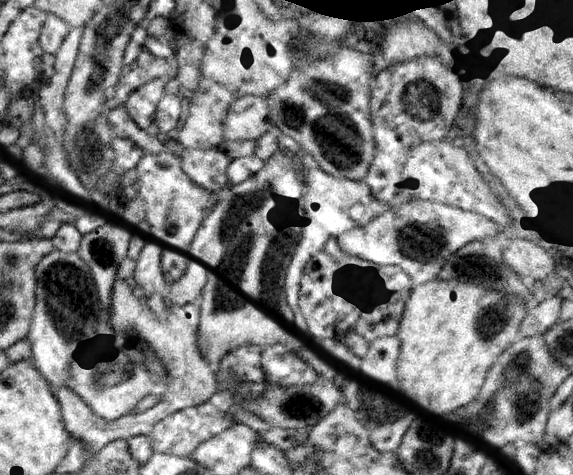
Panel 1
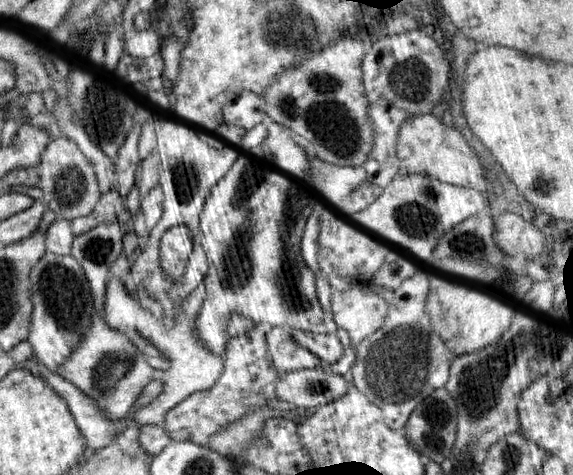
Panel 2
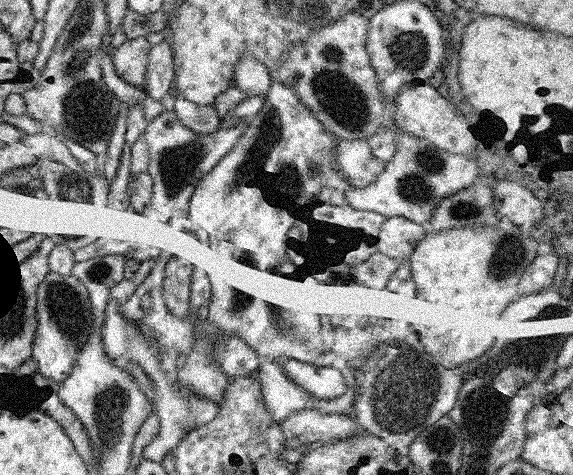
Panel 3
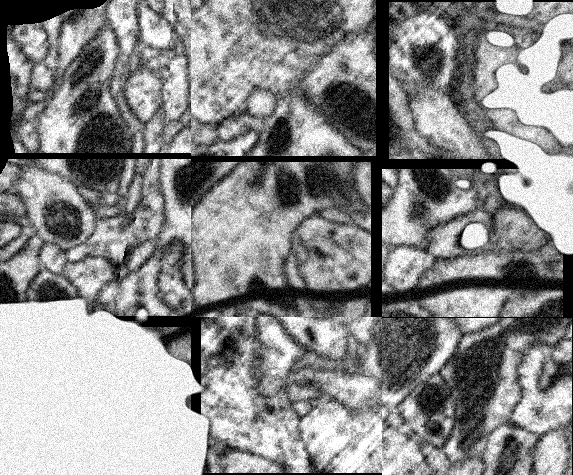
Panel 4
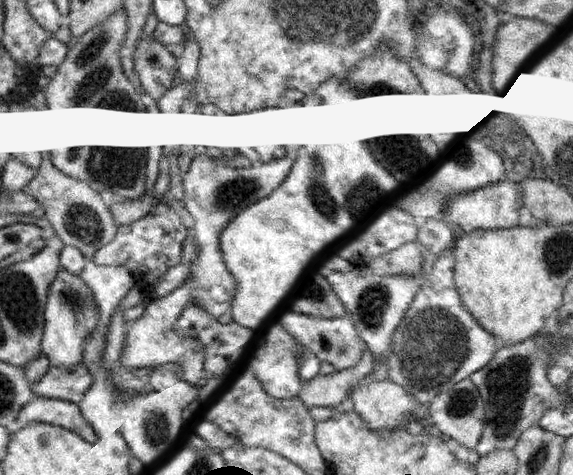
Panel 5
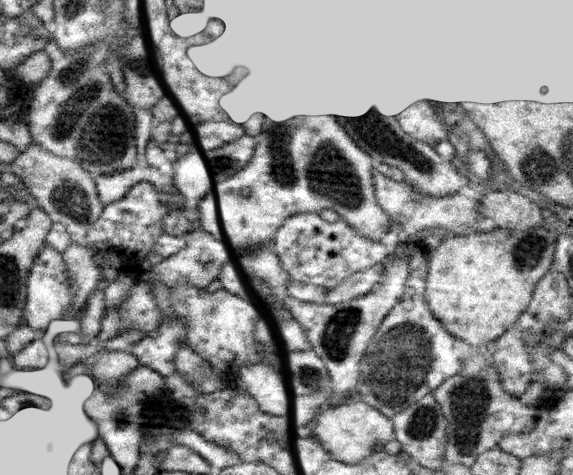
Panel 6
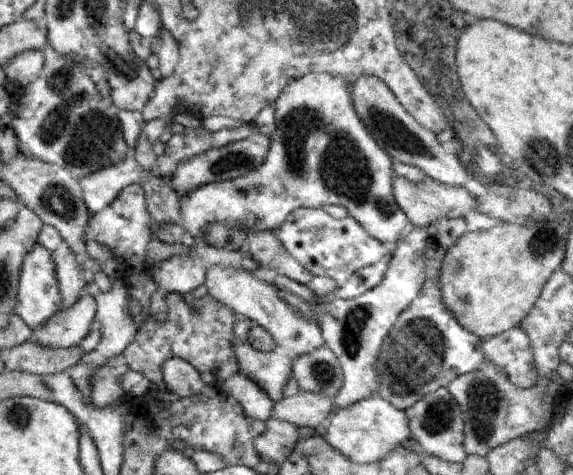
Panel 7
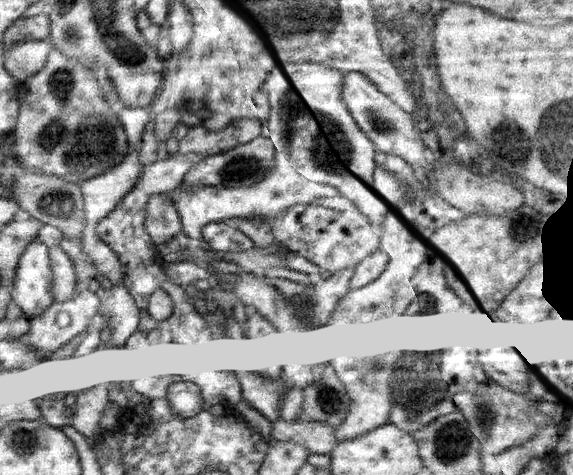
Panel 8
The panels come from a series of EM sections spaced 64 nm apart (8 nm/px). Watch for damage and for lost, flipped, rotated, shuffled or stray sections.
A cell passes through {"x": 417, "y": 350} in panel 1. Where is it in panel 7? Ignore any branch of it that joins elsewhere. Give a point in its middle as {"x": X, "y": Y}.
{"x": 491, "y": 279}

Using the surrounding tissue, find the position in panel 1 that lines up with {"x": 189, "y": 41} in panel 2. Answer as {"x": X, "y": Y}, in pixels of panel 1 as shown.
{"x": 206, "y": 45}

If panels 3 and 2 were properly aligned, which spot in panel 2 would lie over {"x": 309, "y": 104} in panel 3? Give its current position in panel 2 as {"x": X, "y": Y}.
{"x": 309, "y": 135}

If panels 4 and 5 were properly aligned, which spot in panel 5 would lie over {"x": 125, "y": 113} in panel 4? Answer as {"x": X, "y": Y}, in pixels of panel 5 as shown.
{"x": 138, "y": 88}

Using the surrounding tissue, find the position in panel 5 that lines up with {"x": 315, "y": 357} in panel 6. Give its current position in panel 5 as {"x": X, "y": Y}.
{"x": 350, "y": 326}

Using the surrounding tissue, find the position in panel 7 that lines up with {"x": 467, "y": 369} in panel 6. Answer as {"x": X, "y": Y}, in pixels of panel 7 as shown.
{"x": 479, "y": 365}

